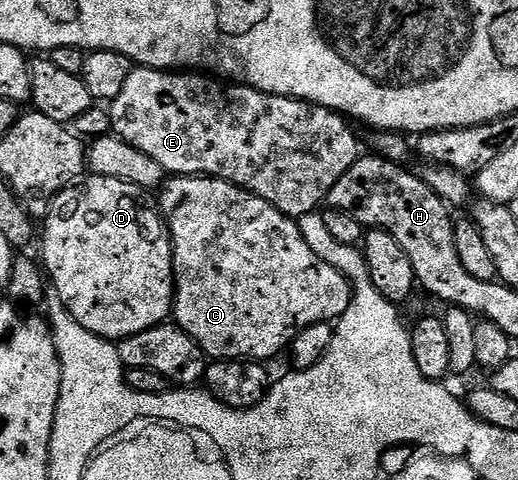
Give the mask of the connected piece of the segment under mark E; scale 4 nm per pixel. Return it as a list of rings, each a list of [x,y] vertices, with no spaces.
[[[135,66],[128,73],[128,81],[124,81],[124,89],[120,89],[120,97],[116,97],[109,104],[108,110],[113,134],[123,139],[128,145],[140,149],[140,153],[148,153],[148,157],[152,157],[152,161],[156,161],[156,165],[160,165],[163,172],[174,177],[200,175],[212,179],[223,179],[232,185],[251,191],[253,195],[268,201],[280,213],[290,216],[295,221],[301,215],[315,214],[325,204],[332,187],[348,173],[352,165],[360,158],[358,139],[354,136],[353,129],[349,127],[351,124],[337,111],[318,107],[314,103],[306,103],[303,99],[289,99],[283,95],[266,95],[254,87],[231,85],[229,82],[219,81],[217,78],[207,77],[202,73],[175,73],[174,71],[160,71],[157,67]]]

